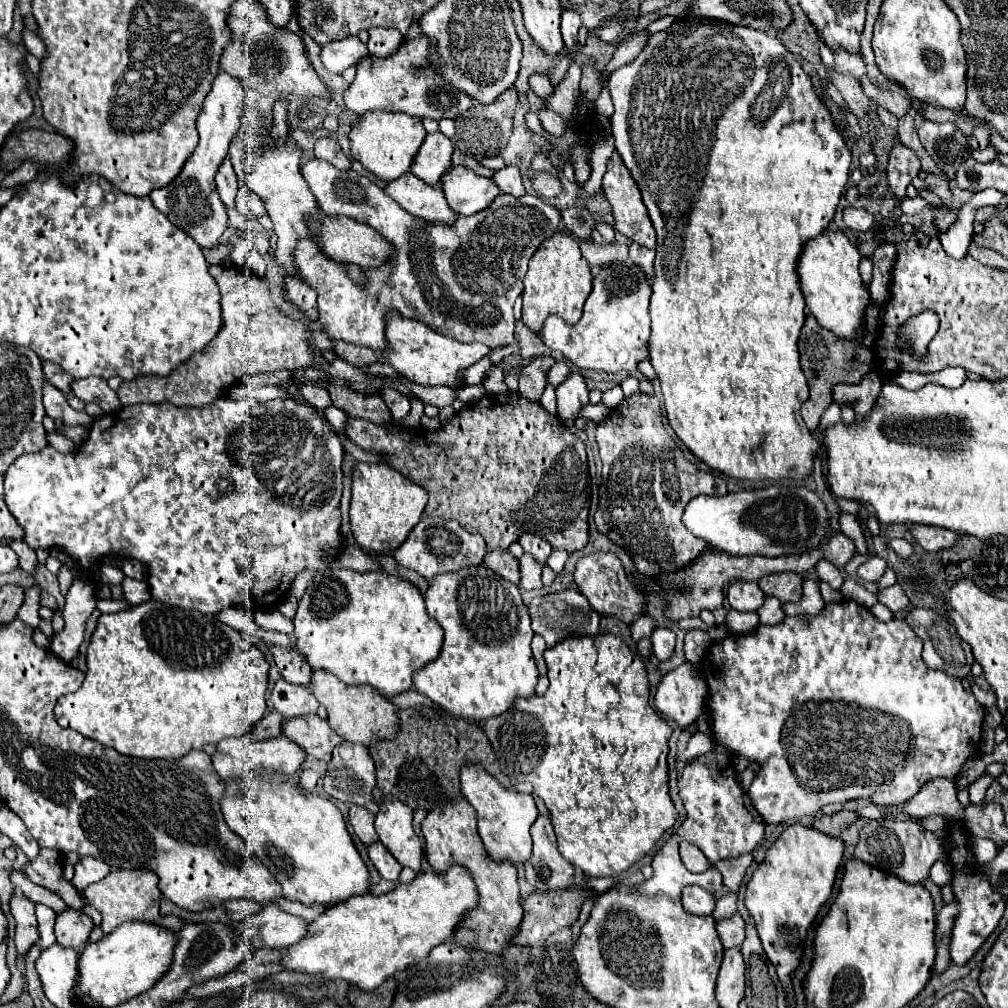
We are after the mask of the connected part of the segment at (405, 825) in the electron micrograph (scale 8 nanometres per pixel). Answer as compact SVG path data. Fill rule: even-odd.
M382 802L376 814L376 832L380 842L394 854L394 858L412 868L414 872L422 870L422 842L412 826L412 810L402 802Z

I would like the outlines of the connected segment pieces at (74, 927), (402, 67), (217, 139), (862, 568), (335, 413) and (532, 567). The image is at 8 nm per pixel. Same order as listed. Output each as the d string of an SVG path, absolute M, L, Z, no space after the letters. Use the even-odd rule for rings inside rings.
M68 908L68 910L60 912L58 918L56 918L56 926L54 926L56 942L60 946L72 948L76 952L82 952L84 946L90 940L92 928L94 928L94 924L86 914Z
M418 36L410 42L402 42L400 48L386 58L367 55L356 67L354 82L342 92L346 108L360 116L370 110L386 110L386 112L404 112L414 118L430 116L432 120L456 118L458 114L466 112L472 100L466 98L466 94L442 82L442 78L434 74L428 62L428 48L430 42L424 36ZM414 66L422 66L424 68L422 74L414 74L412 70Z
M218 74L218 78L212 82L212 90L204 102L204 110L198 118L198 132L200 132L200 142L192 156L186 160L182 172L174 178L164 188L158 188L150 194L154 206L168 216L172 224L184 226L184 232L192 236L202 248L210 248L218 242L222 232L228 226L228 214L226 208L222 206L218 192L216 192L216 182L214 176L228 156L228 144L232 136L236 134L240 126L240 118L246 110L244 104L244 94L248 88L244 86L242 78L234 78L230 74Z
M874 556L874 558L866 560L864 564L860 564L858 570L856 570L856 574L858 574L858 578L862 582L878 582L882 578L884 570L886 570L886 562L882 558Z
M330 406L328 412L324 412L328 422L334 426L334 430L342 436L342 440L346 438L346 422L348 422L348 414L336 406Z
M524 554L520 558L520 584L518 584L518 588L522 592L540 590L542 588L540 572L542 572L542 564L534 562L534 558L528 558L528 554Z

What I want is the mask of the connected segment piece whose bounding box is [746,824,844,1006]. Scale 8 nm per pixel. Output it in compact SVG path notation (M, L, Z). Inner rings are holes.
M792 824L772 844L764 862L746 884L746 908L756 922L764 954L774 964L790 1006L796 1006L790 976L802 962L804 942L812 922L832 896L842 854L844 844L840 838L826 836L802 824Z

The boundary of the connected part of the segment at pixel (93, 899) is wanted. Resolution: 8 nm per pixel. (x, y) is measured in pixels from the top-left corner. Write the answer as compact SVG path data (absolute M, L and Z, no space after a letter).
M112 870L106 878L96 884L90 884L84 890L84 896L90 906L94 906L102 914L102 930L110 934L114 926L124 922L146 922L156 924L166 930L178 932L182 930L182 920L176 916L162 916L160 914L160 890L158 890L158 876L150 870Z

